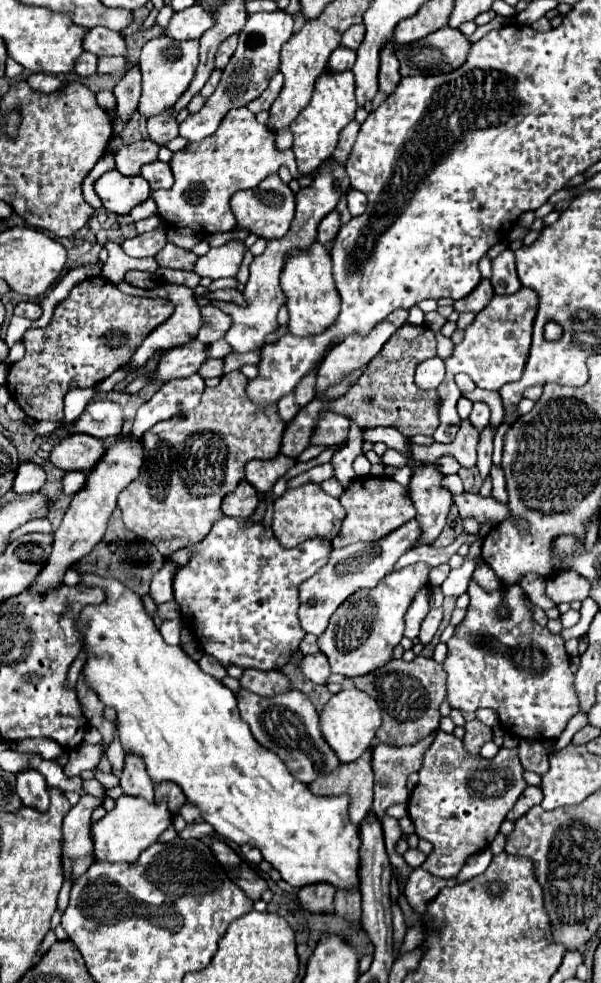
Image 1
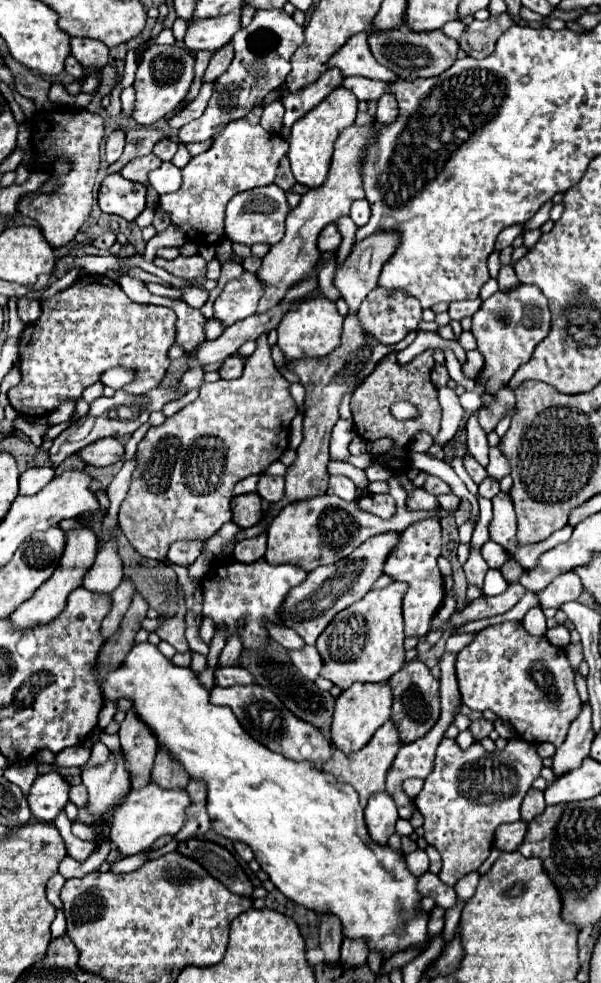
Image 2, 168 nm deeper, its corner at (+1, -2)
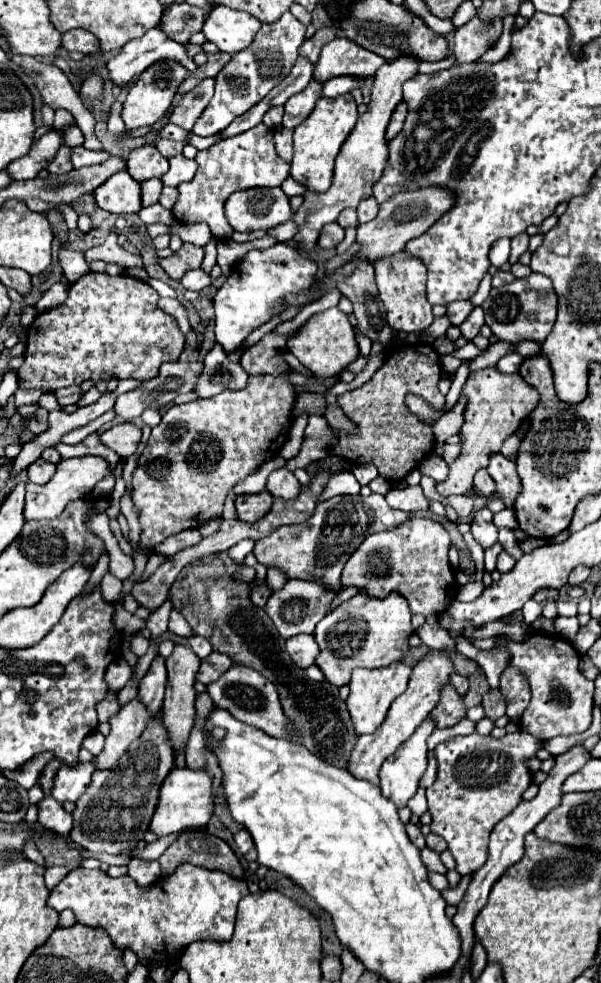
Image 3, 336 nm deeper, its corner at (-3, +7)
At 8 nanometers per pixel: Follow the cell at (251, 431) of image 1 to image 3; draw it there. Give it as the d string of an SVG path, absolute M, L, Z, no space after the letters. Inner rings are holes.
M289 373L251 375L245 389L227 389L211 399L197 399L193 403L173 405L167 409L161 417L161 423L151 429L151 437L133 473L131 499L139 513L141 547L155 549L169 535L175 535L183 529L197 529L203 523L221 517L231 489L249 473L259 469L265 461L279 455L291 429L295 397L297 391L289 381Z

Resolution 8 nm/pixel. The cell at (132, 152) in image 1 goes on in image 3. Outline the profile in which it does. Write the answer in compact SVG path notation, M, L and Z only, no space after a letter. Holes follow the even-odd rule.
M145 145L129 153L127 171L135 181L161 177L167 169L169 169L169 161L155 149L155 145Z

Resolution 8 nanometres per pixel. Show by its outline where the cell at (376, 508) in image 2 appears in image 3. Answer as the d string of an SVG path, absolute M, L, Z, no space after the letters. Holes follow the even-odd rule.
M395 487L391 491L385 493L385 501L389 503L389 507L393 509L401 509L401 511L417 511L417 509L427 509L429 501L425 499L421 487Z

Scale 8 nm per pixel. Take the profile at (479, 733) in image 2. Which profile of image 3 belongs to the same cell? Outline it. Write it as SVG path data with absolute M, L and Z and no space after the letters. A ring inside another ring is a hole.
M499 689L485 693L483 709L485 709L485 717L489 717L491 721L497 721L499 717L505 715L505 699L501 697Z

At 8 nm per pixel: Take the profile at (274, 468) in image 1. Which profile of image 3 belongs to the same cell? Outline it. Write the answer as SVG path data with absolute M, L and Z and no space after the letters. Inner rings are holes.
M283 467L283 469L275 469L269 479L267 479L267 491L273 497L283 497L283 499L291 499L299 493L301 483L295 479L295 475Z

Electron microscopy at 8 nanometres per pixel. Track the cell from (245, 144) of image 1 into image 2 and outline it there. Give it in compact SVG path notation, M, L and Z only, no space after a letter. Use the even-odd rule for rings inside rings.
M255 106L247 118L227 124L227 128L215 136L213 146L191 158L191 162L183 168L183 186L173 194L161 196L159 206L171 216L175 226L189 234L187 238L195 244L219 244L225 238L223 222L227 202L239 192L267 186L275 180L279 160L287 154L289 146L281 136L261 128L261 112L263 108Z

